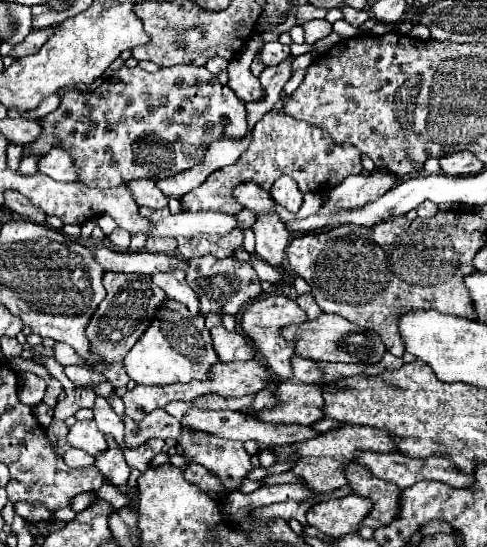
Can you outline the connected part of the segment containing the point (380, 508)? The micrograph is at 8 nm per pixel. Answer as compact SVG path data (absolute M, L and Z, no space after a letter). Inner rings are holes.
M352 463L350 467L346 467L346 477L350 479L350 487L354 489L354 493L366 495L374 503L372 513L364 519L362 525L378 529L398 519L398 513L400 513L398 495L402 493L402 489L398 489L394 483L374 477L364 465L358 467L358 463Z

